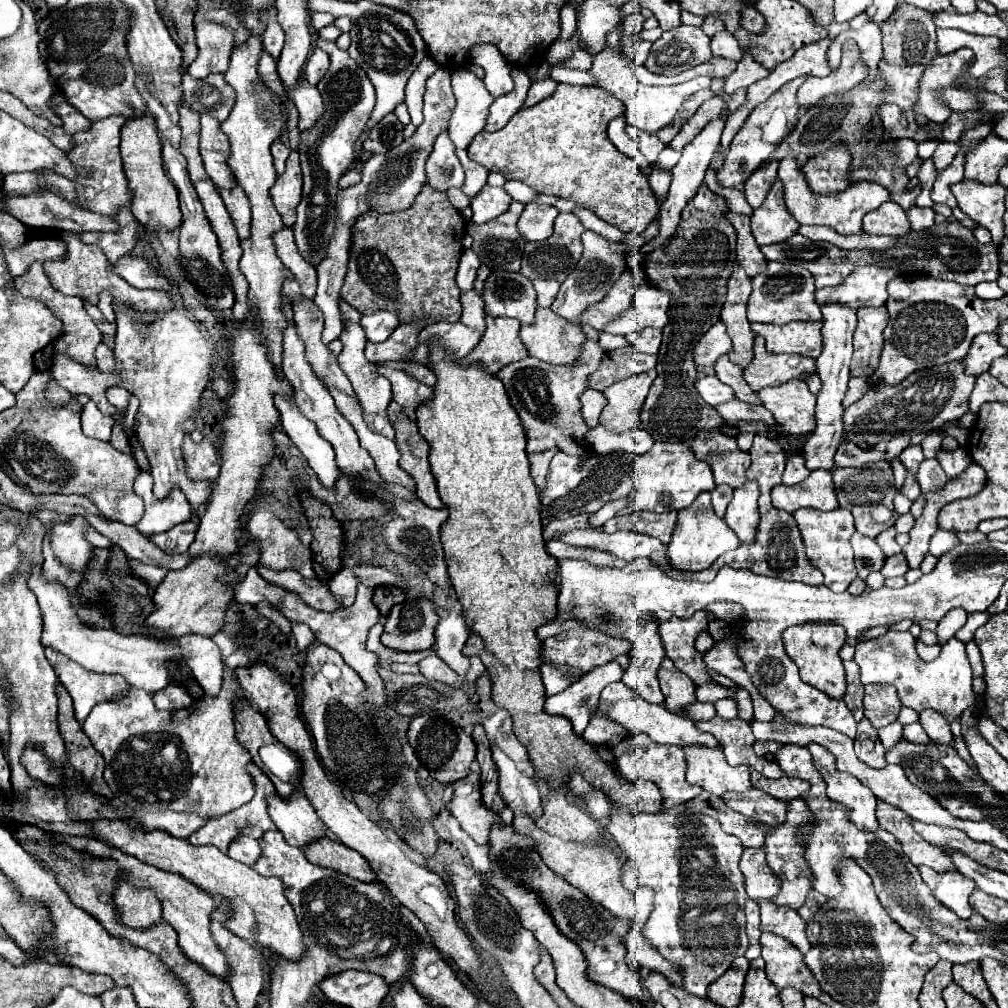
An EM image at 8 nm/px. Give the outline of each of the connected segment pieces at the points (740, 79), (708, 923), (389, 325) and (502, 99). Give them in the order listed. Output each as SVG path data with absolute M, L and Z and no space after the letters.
M743 54L741 62L737 64L737 70L725 78L725 92L733 94L737 88L747 88L765 76L769 76L769 70L757 64L751 56Z
M683 804L663 810L661 814L637 814L633 816L629 808L617 806L611 812L611 824L607 826L615 842L627 852L629 866L641 886L655 890L655 910L651 912L643 936L651 942L659 954L677 964L683 976L683 988L703 998L711 982L715 982L737 956L743 956L749 940L745 936L745 882L739 870L739 858L743 846L739 838L729 836L721 830L721 824L705 814L693 814Z
M381 310L381 312L375 312L371 316L363 316L361 326L365 330L367 340L385 342L391 336L391 332L399 326L399 320L397 320L395 314Z
M513 68L513 80L515 80L515 88L509 94L503 94L499 98L495 98L495 102L489 108L489 116L487 116L487 124L485 124L485 132L495 132L501 130L521 108L527 96L527 90L531 86L529 76L519 70Z

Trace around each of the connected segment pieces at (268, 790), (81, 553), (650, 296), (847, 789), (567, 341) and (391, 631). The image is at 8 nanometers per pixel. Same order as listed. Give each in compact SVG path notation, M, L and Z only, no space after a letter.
M249 764L247 770L249 770L249 776L251 776L253 782L255 782L255 796L253 796L253 800L247 802L245 806L241 806L241 808L237 808L237 810L233 810L233 812L217 818L217 820L205 822L205 826L201 826L197 832L193 832L193 834L189 836L189 842L191 842L191 844L197 844L197 846L199 846L199 844L213 844L213 846L217 846L221 852L227 852L227 848L229 848L229 844L235 840L235 836L241 836L241 834L245 834L245 836L263 836L267 830L273 830L273 828L275 828L275 826L271 824L271 820L269 820L269 814L267 814L267 796L273 794L275 786L271 784L271 780L269 780L255 764Z
M75 516L63 524L56 524L48 532L51 535L51 548L59 561L69 570L85 570L89 556L93 556L93 544L83 536L87 520Z
M641 284L635 290L633 306L605 326L605 332L627 336L629 332L643 330L643 328L663 328L669 320L669 302L671 292L653 288L649 284Z
M811 742L807 748L813 756L815 768L821 772L827 784L827 796L833 802L845 804L849 808L849 818L853 818L853 824L857 824L859 828L879 828L875 818L877 796L873 796L873 792L863 786L855 776L839 772L835 768L835 756L825 746Z
M537 308L535 322L521 326L519 338L529 356L549 364L573 364L585 342L581 330L557 316L551 308Z
M429 598L405 600L389 612L381 642L403 652L431 648L435 644L437 620L435 604Z

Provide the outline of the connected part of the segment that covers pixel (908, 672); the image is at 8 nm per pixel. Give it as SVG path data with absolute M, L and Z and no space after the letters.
M887 632L885 636L859 642L855 648L855 662L861 668L861 682L893 684L899 692L901 704L913 708L915 712L935 710L951 724L953 720L959 722L963 712L975 706L973 672L965 654L965 644L957 638L951 638L947 644L943 644L935 662L925 662L915 654L913 636L909 632Z

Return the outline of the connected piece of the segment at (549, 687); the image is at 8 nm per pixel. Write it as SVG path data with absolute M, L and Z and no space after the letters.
M543 664L541 666L541 676L543 676L547 696L553 696L553 694L565 690L567 686L571 686L579 678L579 676L571 674L571 668L567 672L567 666L557 668L557 664Z

